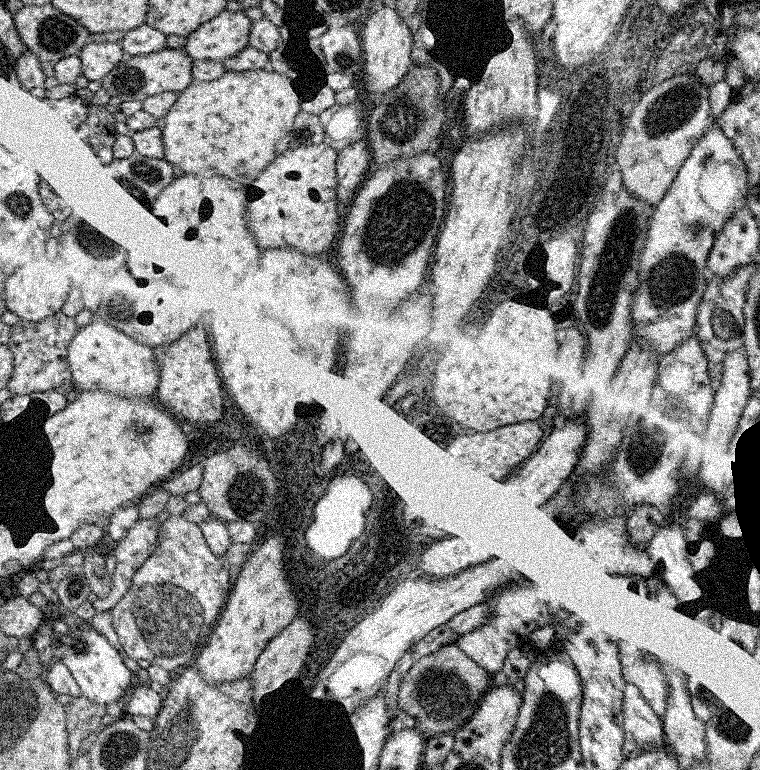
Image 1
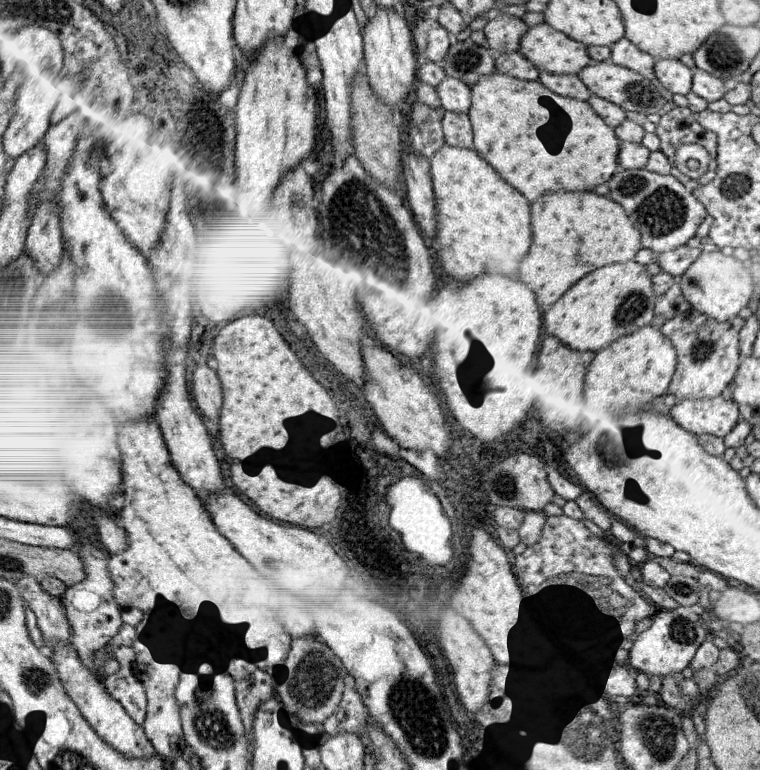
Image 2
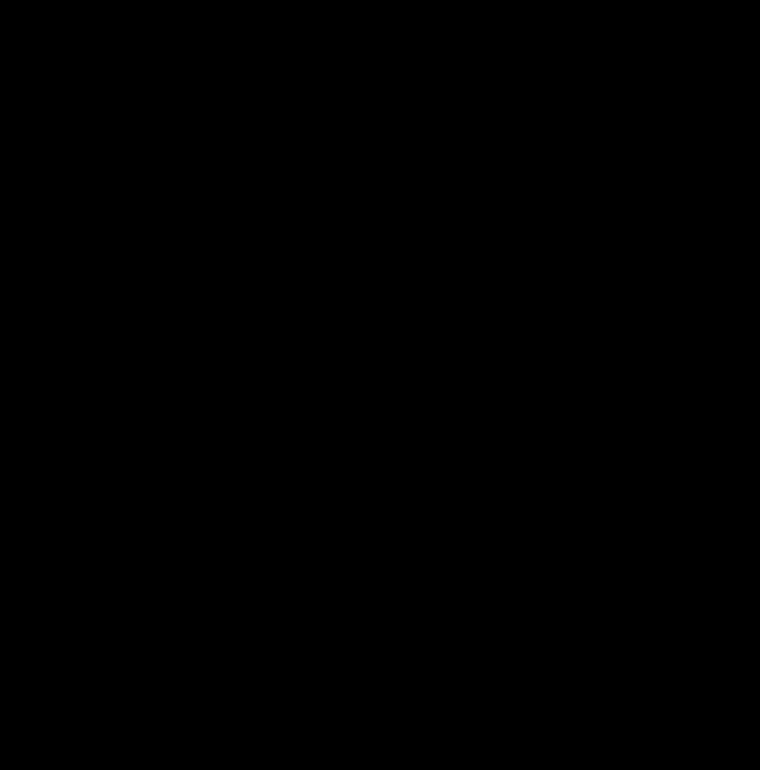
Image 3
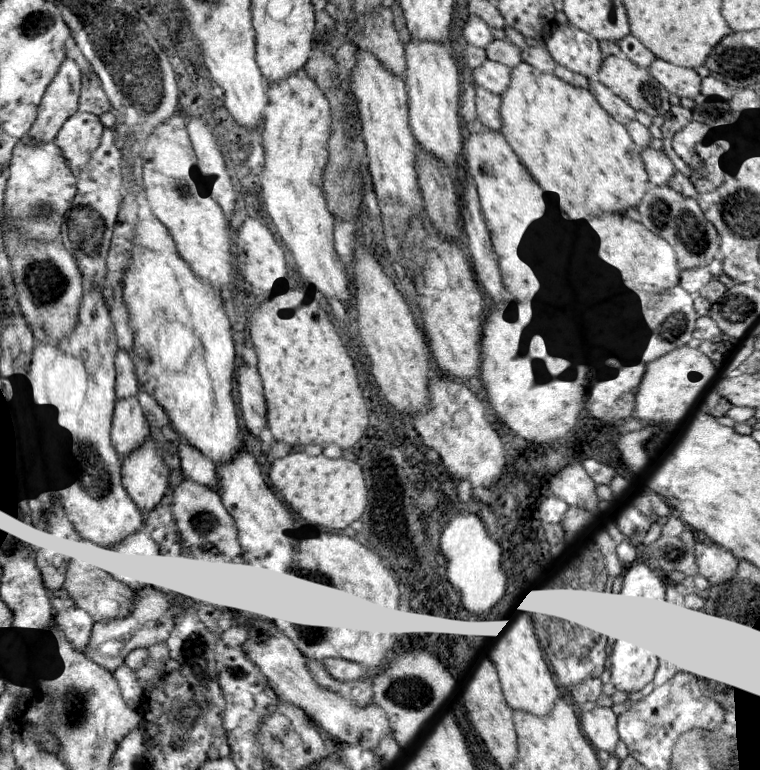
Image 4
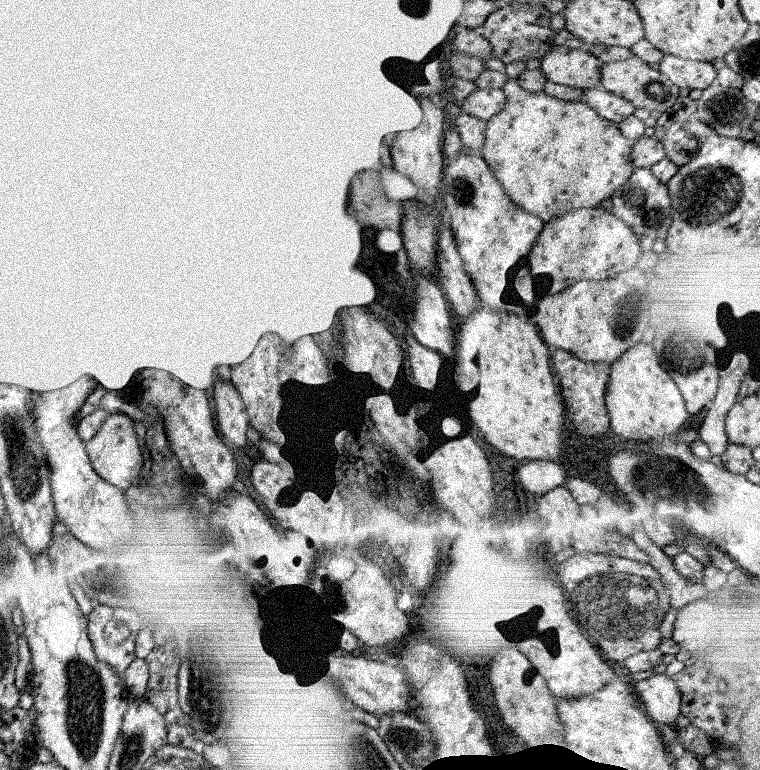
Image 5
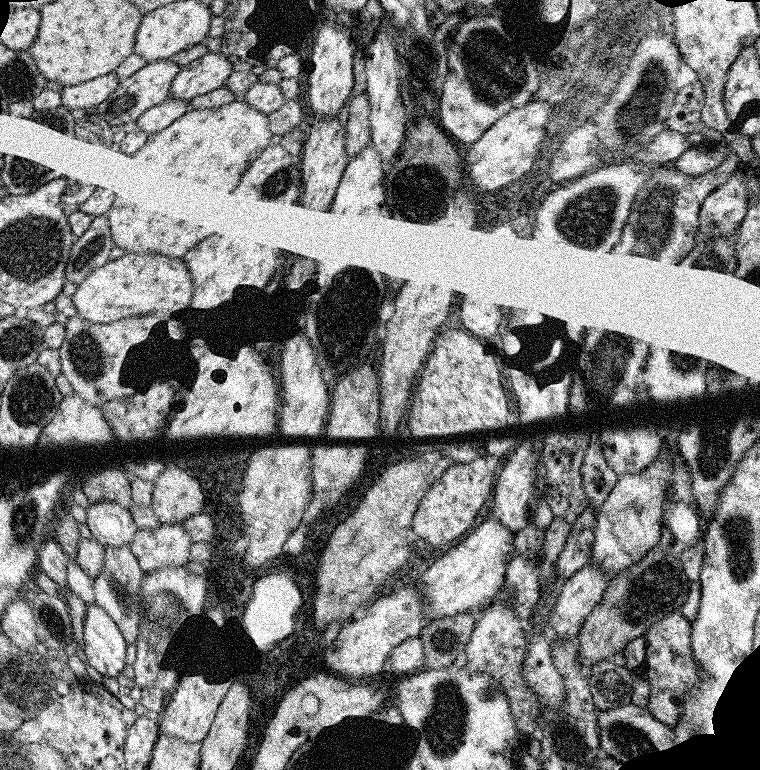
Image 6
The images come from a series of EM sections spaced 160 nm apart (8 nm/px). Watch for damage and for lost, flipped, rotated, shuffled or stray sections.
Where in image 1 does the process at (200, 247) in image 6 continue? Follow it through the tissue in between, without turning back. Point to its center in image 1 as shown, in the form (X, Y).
(292, 204)

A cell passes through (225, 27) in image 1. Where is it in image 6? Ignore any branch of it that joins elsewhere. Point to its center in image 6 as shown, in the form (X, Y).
(197, 78)

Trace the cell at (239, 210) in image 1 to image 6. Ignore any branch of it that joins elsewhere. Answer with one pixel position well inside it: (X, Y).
(129, 287)

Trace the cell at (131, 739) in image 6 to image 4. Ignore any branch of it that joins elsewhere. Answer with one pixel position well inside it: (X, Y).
(602, 727)

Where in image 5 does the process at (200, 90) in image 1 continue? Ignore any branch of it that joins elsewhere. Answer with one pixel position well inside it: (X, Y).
(556, 158)

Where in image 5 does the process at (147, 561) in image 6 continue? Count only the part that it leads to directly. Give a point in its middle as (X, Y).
(588, 536)

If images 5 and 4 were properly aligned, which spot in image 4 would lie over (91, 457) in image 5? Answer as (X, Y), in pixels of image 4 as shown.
(121, 469)

